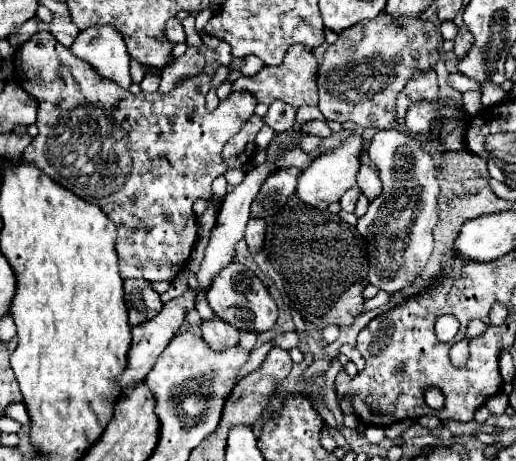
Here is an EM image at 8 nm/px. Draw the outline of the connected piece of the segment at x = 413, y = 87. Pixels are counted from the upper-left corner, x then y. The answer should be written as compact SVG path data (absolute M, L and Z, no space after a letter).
M428 71L428 73L416 73L414 79L408 81L408 85L402 89L402 93L398 95L398 119L402 121L402 117L408 111L408 105L412 103L420 103L420 101L428 101L434 103L438 101L438 81L436 81L436 73Z

